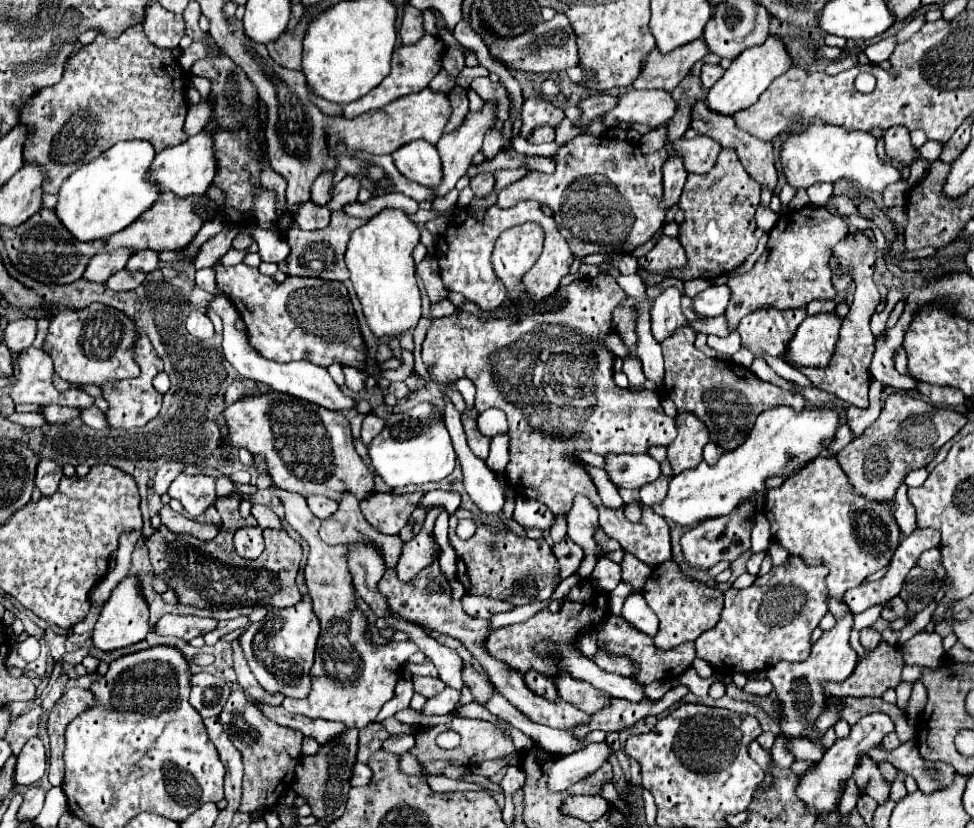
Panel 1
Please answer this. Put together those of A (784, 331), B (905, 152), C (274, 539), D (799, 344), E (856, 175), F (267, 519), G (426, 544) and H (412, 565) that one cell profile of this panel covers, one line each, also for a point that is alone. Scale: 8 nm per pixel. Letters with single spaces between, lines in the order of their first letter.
A
B
C
D
E
F
G H

